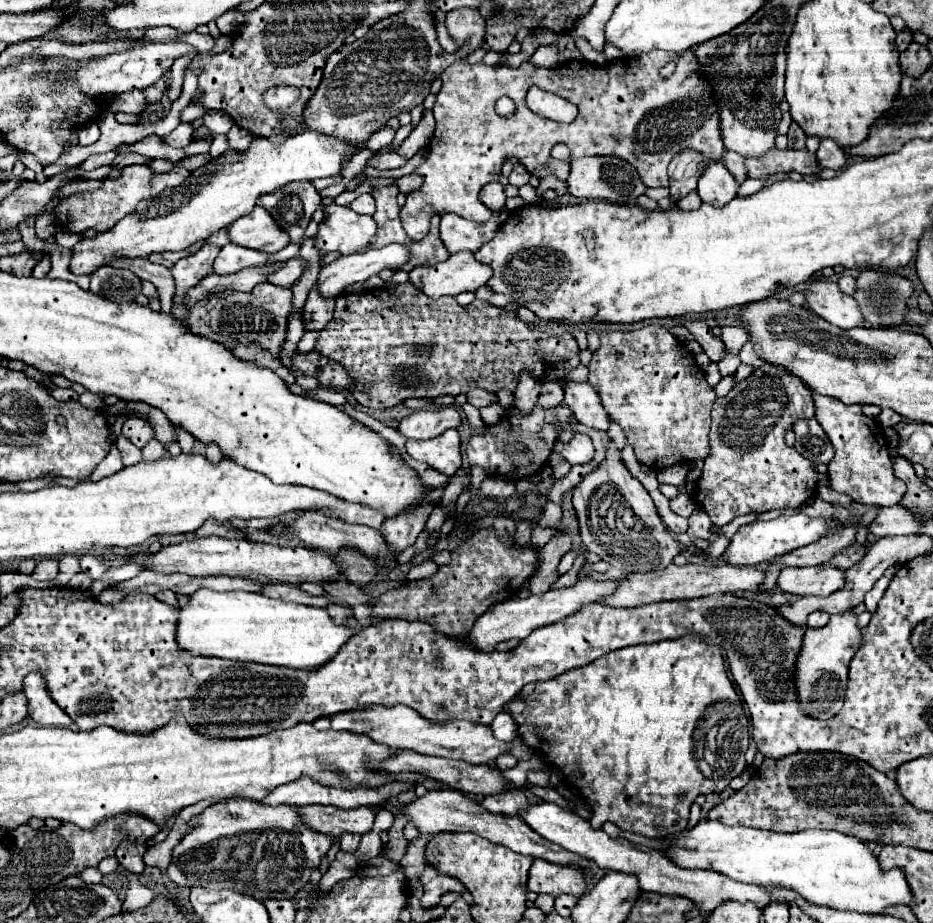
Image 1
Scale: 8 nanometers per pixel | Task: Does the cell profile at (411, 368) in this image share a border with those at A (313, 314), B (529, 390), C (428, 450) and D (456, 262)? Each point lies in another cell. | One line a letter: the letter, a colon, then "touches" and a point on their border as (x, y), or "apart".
A: touches (332, 315)
B: touches (528, 374)
C: apart
D: touches (429, 296)

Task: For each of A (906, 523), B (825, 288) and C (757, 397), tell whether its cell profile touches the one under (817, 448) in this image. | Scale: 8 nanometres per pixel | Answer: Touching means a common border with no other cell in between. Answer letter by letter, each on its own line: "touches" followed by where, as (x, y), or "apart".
A: apart
B: apart
C: touches (803, 456)

